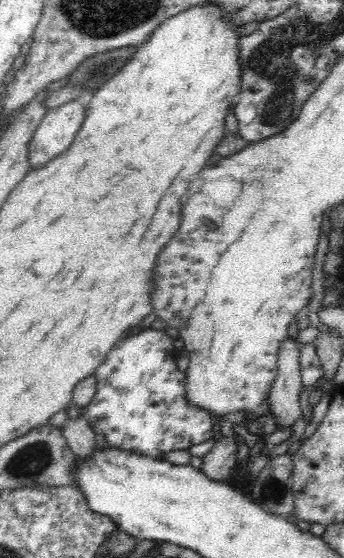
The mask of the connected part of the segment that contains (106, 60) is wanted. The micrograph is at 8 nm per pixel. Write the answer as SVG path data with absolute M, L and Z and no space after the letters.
M137 47L114 48L106 52L98 52L94 56L86 56L68 77L68 85L82 87L82 92L96 92L106 84L127 63Z

